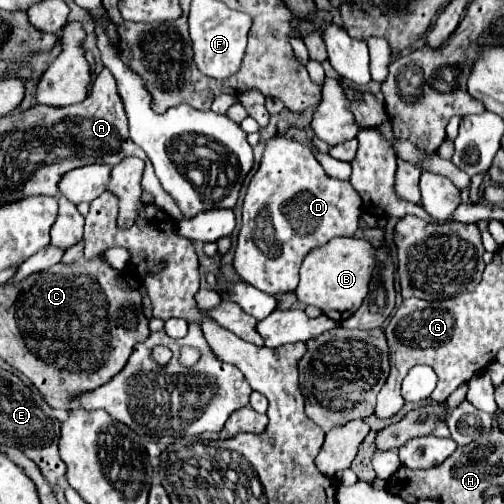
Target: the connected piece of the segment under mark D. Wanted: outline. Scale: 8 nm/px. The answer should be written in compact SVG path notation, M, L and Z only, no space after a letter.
M278 121L276 125L278 135L266 145L260 167L248 185L246 199L242 205L242 229L238 233L238 247L234 253L236 273L246 283L254 285L256 289L268 295L282 295L282 293L294 291L298 287L298 269L306 253L314 247L328 243L332 237L338 237L338 235L352 237L358 229L358 221L362 215L362 203L358 195L354 195L354 189L350 187L350 183L328 177L310 149L282 137L280 133L284 133L288 127L292 127L288 121Z

